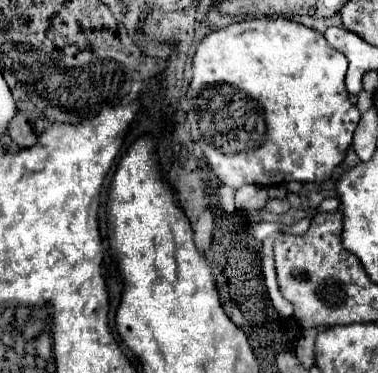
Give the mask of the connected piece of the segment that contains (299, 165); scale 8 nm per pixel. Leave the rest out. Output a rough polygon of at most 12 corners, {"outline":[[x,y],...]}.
{"outline":[[285,17],[197,45],[191,139],[233,189],[329,179],[345,57]]}

